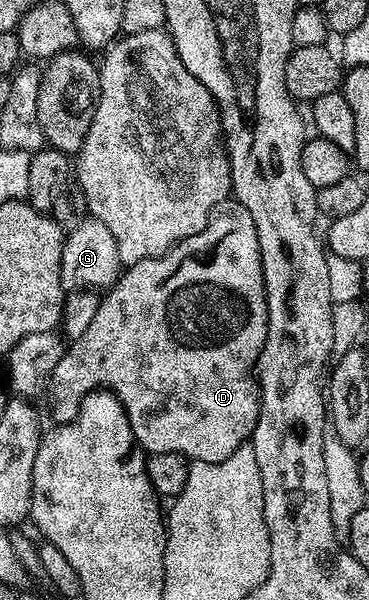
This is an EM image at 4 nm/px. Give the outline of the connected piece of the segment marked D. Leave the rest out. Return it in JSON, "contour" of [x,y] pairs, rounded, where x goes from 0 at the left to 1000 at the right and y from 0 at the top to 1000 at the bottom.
{"contour":[[[631,332],[604,335],[569,353],[564,372],[542,385],[531,385],[531,392],[509,392],[509,398],[466,410],[444,425],[390,432],[350,443],[320,467],[285,483],[282,493],[287,497],[276,495],[266,503],[260,525],[249,525],[249,538],[238,538],[238,552],[228,552],[217,565],[195,570],[136,620],[130,655],[136,652],[136,688],[149,695],[144,698],[149,703],[195,700],[211,690],[211,675],[222,663],[236,655],[271,647],[295,648],[320,663],[320,670],[331,673],[352,700],[366,737],[407,758],[493,755],[518,770],[596,772],[686,730],[705,680],[694,610],[721,570],[726,518],[721,517],[721,480],[710,463],[705,405],[694,392],[694,372],[683,372],[683,358],[672,358],[672,345],[661,345]]]}

